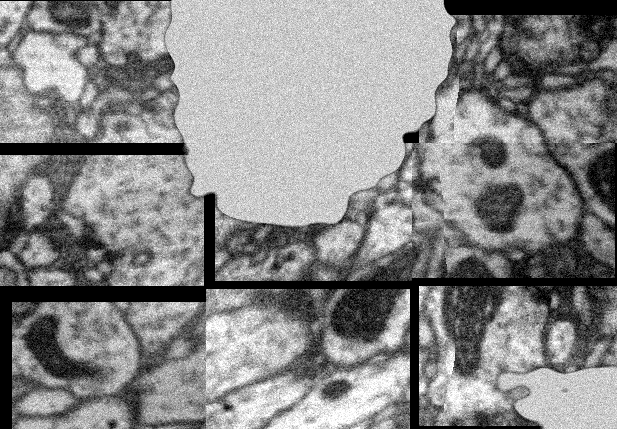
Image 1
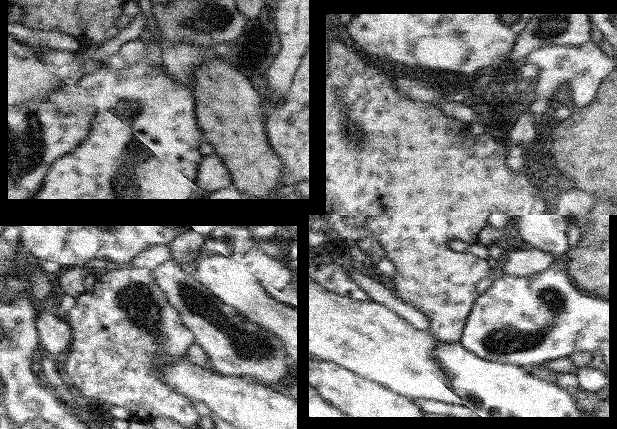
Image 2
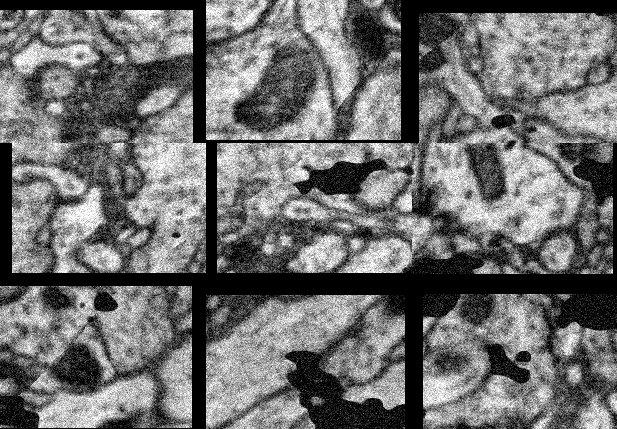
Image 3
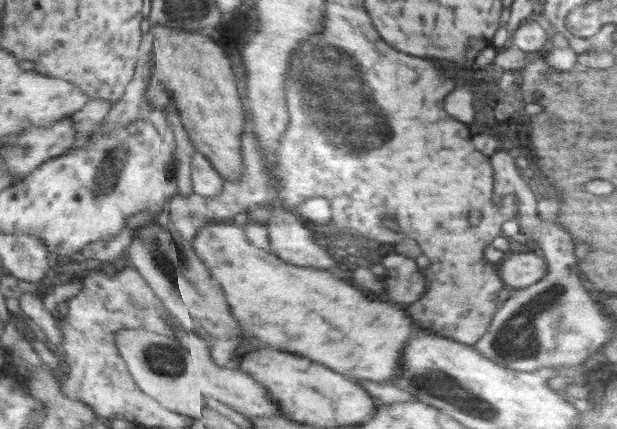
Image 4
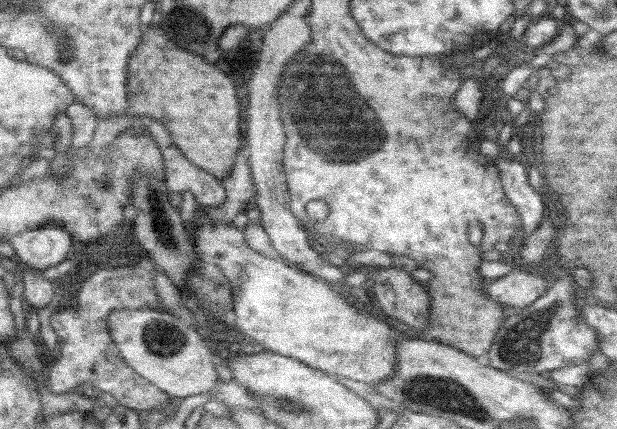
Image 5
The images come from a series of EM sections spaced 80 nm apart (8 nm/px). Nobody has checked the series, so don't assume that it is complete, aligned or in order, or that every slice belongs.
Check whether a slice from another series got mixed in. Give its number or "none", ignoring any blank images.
none

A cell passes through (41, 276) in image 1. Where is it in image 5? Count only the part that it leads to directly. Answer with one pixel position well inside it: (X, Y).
(520, 289)

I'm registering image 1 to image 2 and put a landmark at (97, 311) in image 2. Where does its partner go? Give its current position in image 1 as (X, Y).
(521, 304)

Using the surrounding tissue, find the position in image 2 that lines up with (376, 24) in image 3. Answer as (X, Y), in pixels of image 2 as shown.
(242, 36)

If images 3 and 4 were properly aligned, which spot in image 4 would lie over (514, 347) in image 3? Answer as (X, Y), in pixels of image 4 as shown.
(104, 341)

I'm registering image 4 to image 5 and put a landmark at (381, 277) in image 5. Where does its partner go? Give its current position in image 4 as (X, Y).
(387, 265)

